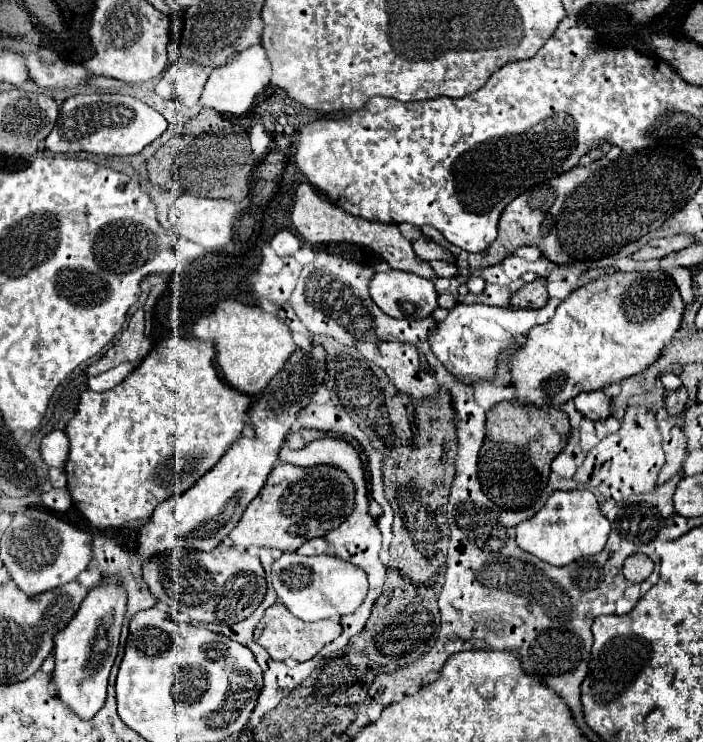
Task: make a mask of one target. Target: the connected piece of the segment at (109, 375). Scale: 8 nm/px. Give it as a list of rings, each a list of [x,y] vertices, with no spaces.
[[[141,361],[123,363],[123,365],[111,369],[111,371],[105,371],[105,373],[101,373],[101,375],[97,375],[97,377],[89,377],[89,379],[87,379],[87,389],[97,391],[97,393],[109,391],[109,389],[113,389],[115,385],[119,385],[121,381],[125,381],[125,379],[135,371],[135,367],[137,367],[139,363],[141,363]]]

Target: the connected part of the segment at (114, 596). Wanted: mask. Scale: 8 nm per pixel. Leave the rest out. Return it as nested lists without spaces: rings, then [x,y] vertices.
[[[107,575],[101,583],[89,589],[73,621],[55,635],[55,671],[53,679],[57,695],[83,719],[93,717],[105,703],[107,679],[119,651],[121,623],[127,611],[127,591],[119,575]]]

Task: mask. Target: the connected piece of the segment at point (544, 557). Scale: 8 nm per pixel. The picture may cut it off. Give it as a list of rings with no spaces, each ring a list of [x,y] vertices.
[[[587,489],[553,491],[537,515],[517,525],[517,545],[541,561],[557,567],[563,567],[585,555],[597,555],[605,547],[607,535],[609,521],[601,513],[595,495]]]

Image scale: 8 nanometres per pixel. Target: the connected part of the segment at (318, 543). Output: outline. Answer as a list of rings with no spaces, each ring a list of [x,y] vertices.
[[[311,539],[311,541],[303,543],[297,551],[301,555],[321,555],[327,551],[327,543],[325,543],[325,539]]]

